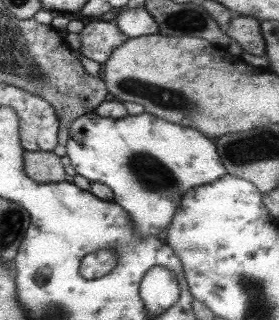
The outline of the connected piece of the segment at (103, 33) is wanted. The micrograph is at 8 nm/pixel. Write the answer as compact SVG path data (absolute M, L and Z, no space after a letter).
M97 21L84 24L79 37L79 51L84 57L104 63L108 56L129 37L124 35L113 21Z

